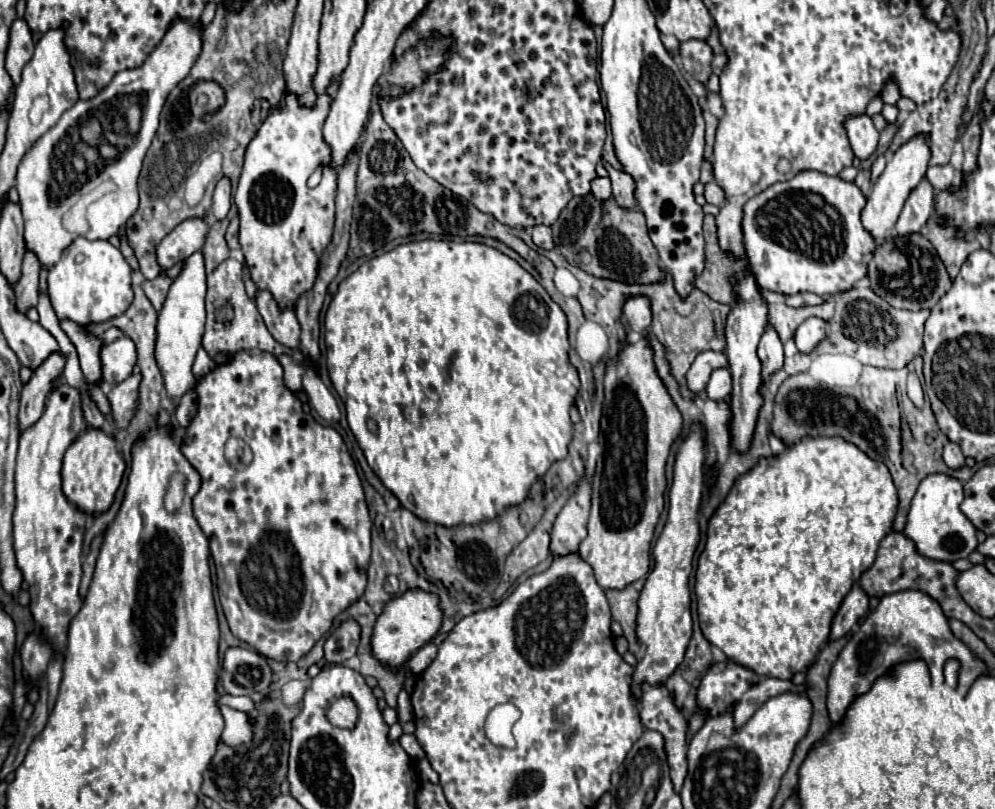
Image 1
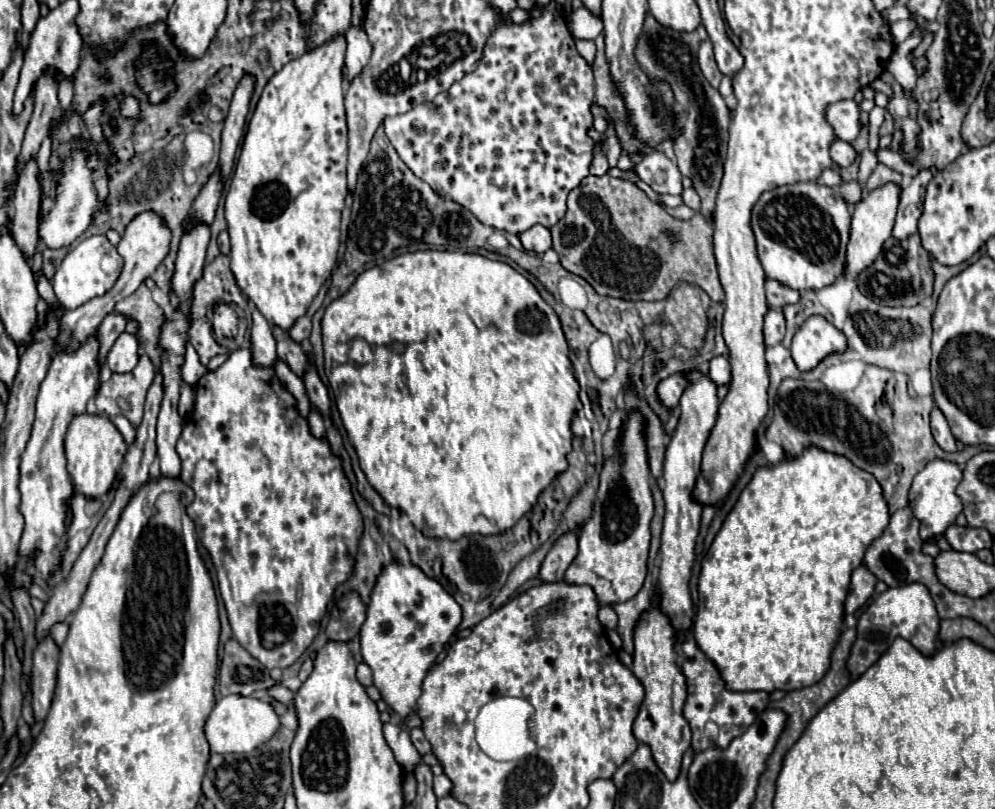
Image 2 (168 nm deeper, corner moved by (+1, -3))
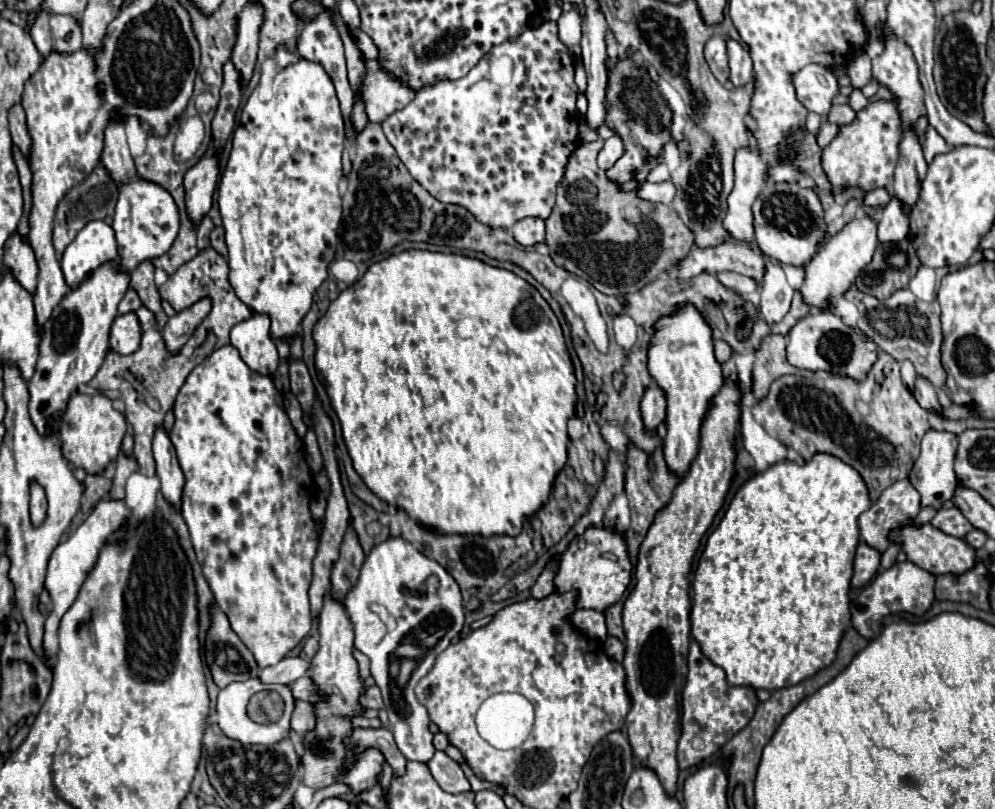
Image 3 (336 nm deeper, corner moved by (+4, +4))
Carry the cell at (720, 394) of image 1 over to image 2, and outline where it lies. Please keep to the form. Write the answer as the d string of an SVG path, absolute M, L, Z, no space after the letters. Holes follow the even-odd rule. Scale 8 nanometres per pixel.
M717 355L711 359L711 369L709 369L709 377L717 383L717 385L725 385L731 381L731 367L727 357Z

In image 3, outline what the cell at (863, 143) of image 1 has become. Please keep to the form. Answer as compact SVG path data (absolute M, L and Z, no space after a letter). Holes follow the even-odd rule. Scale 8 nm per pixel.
M808 64L794 74L794 86L798 100L810 110L826 118L832 108L832 100L838 94L836 76L830 70L822 70L818 64Z

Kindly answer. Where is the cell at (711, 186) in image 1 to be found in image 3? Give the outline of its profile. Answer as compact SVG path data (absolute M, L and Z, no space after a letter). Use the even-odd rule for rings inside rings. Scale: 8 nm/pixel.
M646 182L640 192L638 192L640 198L644 200L652 200L652 202L662 202L662 204L670 204L676 196L676 186L672 182L660 182L660 184L652 184L652 182Z

